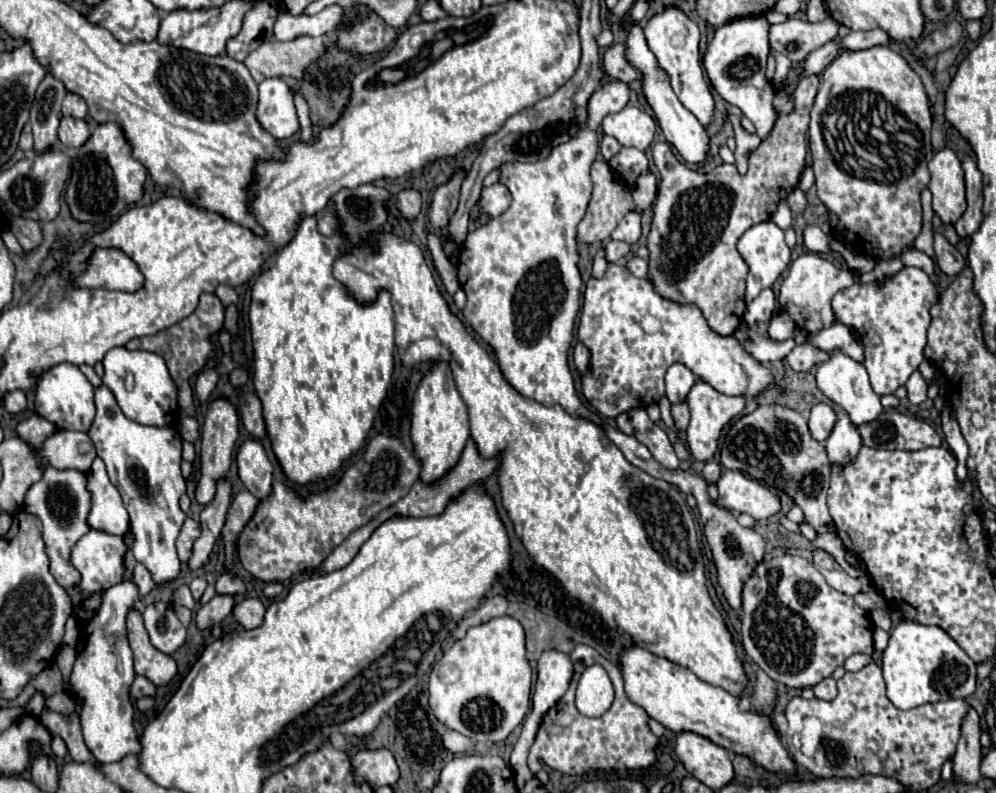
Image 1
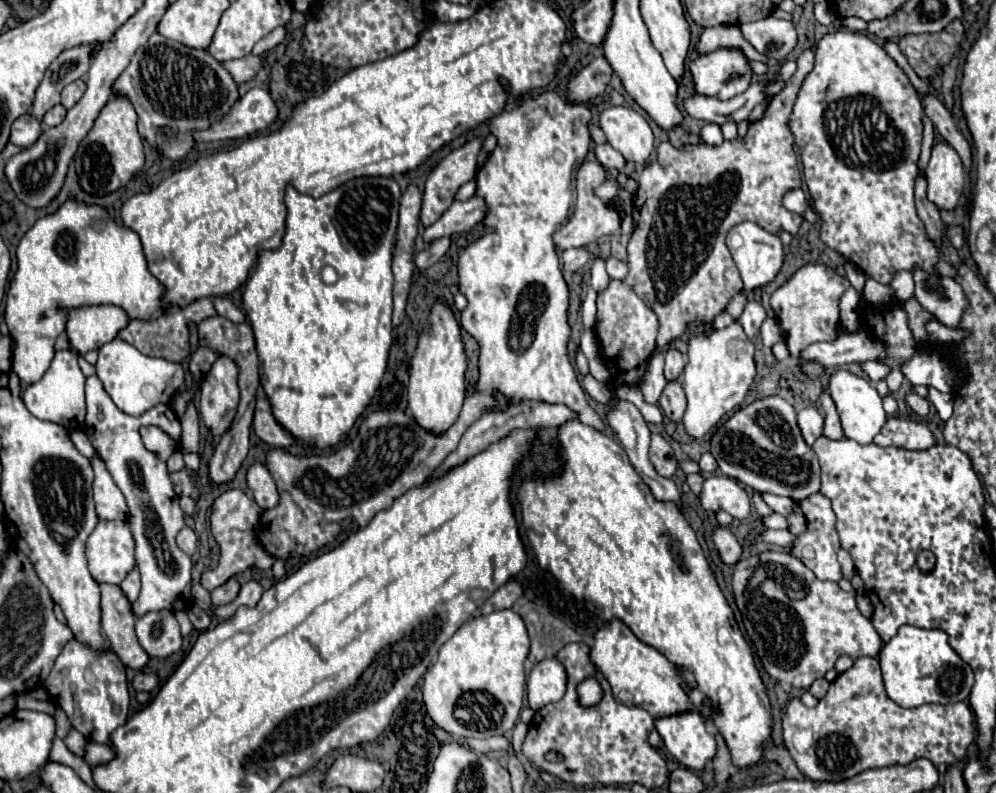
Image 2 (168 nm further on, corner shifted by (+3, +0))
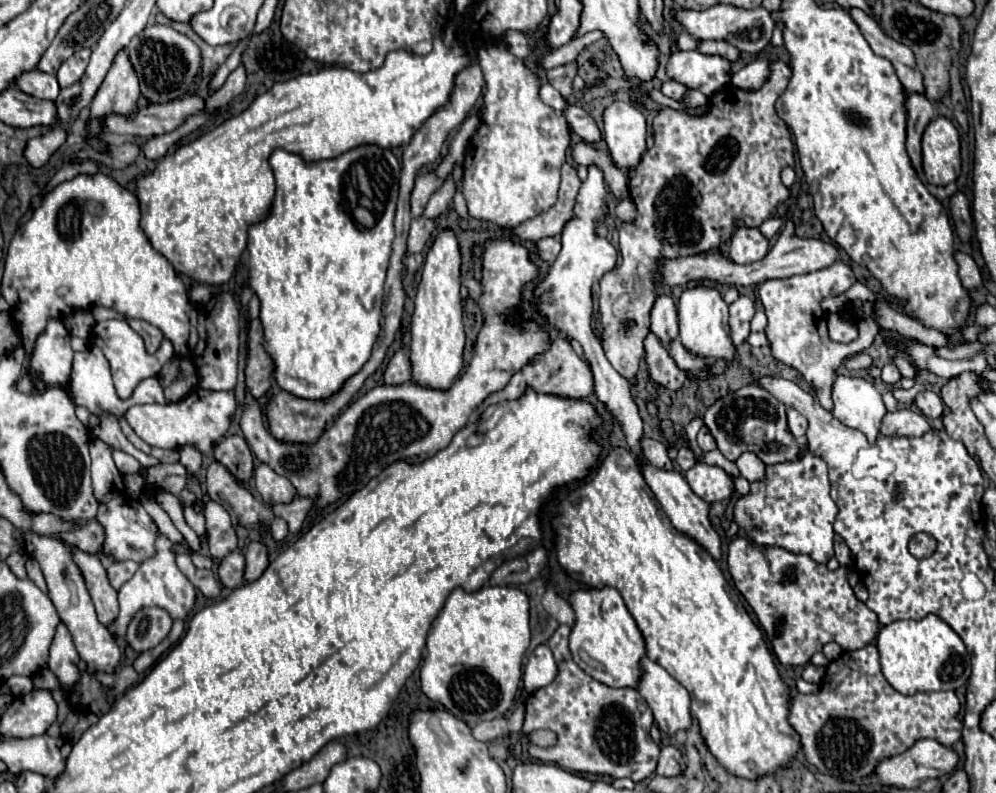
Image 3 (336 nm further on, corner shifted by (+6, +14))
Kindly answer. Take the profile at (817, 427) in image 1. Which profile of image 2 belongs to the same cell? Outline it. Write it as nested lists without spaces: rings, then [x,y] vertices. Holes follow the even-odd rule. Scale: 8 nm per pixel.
[[[809,406],[809,408],[799,410],[797,422],[799,422],[799,428],[801,428],[801,432],[803,432],[805,442],[807,442],[809,446],[813,446],[813,442],[823,434],[823,416],[819,414],[817,408]]]

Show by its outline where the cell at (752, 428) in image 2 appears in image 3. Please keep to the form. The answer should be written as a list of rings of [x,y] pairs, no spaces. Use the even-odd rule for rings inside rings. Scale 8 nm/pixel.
[[[748,384],[736,392],[728,392],[726,396],[718,398],[704,414],[704,422],[710,428],[712,436],[718,442],[718,450],[726,460],[736,460],[738,454],[746,450],[754,450],[764,464],[770,462],[786,462],[794,460],[800,454],[800,444],[796,438],[786,430],[786,406],[778,402],[772,394],[766,394],[766,390]],[[756,428],[764,428],[764,438],[754,438],[752,432]]]

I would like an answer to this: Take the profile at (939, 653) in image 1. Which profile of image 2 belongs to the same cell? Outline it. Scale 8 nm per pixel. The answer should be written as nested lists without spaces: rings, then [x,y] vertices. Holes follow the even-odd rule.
[[[901,626],[895,638],[881,648],[879,662],[887,696],[901,708],[915,708],[929,702],[965,702],[973,688],[973,670],[963,664],[943,630]]]

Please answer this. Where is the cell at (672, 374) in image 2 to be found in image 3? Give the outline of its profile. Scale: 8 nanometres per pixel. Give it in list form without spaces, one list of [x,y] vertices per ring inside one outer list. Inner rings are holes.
[[[660,294],[654,300],[654,306],[650,310],[650,328],[662,340],[664,346],[666,346],[666,342],[670,342],[670,338],[678,336],[676,306],[668,294]]]

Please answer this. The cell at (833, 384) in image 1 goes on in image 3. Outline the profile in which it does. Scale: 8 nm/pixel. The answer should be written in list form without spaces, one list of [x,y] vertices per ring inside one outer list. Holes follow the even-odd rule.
[[[838,376],[834,382],[832,400],[834,418],[866,434],[870,444],[876,442],[886,406],[882,402],[882,394],[874,388],[872,382],[864,378]]]

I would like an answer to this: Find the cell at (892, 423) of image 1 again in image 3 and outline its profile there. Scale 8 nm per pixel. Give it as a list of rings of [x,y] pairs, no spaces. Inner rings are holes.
[[[908,408],[896,410],[896,412],[888,412],[886,418],[882,420],[882,428],[880,432],[884,436],[924,436],[930,430],[928,420],[922,414],[916,414]]]

